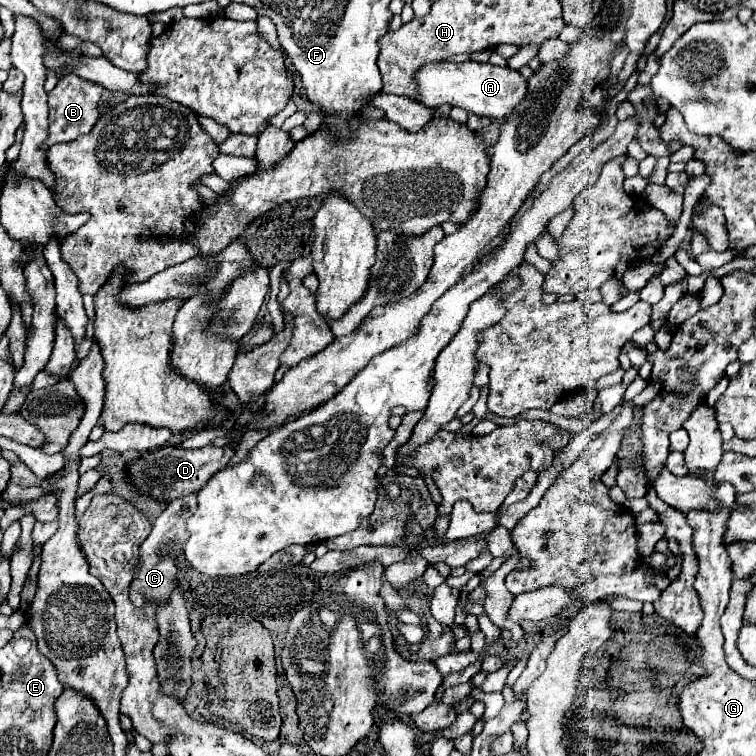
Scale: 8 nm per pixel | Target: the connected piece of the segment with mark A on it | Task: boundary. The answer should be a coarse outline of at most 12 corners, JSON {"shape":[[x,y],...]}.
{"shape":[[430,63],[418,101],[508,119],[528,81],[490,63]]}

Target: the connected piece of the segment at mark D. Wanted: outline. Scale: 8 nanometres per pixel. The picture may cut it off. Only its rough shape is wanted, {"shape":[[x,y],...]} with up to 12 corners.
{"shape":[[162,447],[128,463],[124,481],[154,501],[200,487],[234,447]]}

